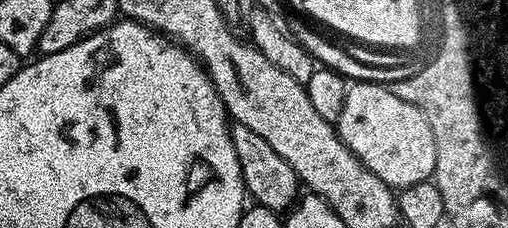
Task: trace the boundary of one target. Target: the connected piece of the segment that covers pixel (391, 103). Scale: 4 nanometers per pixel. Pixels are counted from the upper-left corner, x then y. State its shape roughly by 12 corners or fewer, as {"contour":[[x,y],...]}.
{"contour":[[352,82],[340,141],[389,188],[435,174],[429,121]]}

